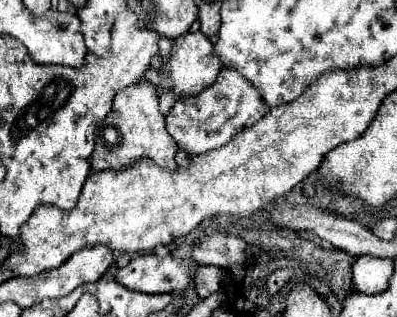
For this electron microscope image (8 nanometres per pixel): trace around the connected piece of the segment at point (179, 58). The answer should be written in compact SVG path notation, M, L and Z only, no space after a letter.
M197 31L197 33L181 35L179 39L173 41L171 55L167 59L163 59L161 69L165 69L165 71L161 71L163 73L163 83L159 85L159 91L173 89L173 91L177 91L179 97L185 97L185 95L197 95L203 87L213 85L215 77L221 71L221 61L213 53L213 43L201 31Z

